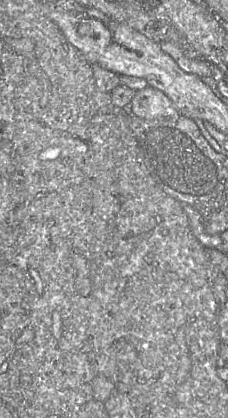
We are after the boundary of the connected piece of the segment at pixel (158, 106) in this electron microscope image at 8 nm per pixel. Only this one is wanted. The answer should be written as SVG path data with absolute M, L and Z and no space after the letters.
M151 86L135 91L127 109L132 115L148 120L173 118L180 115L168 96Z

